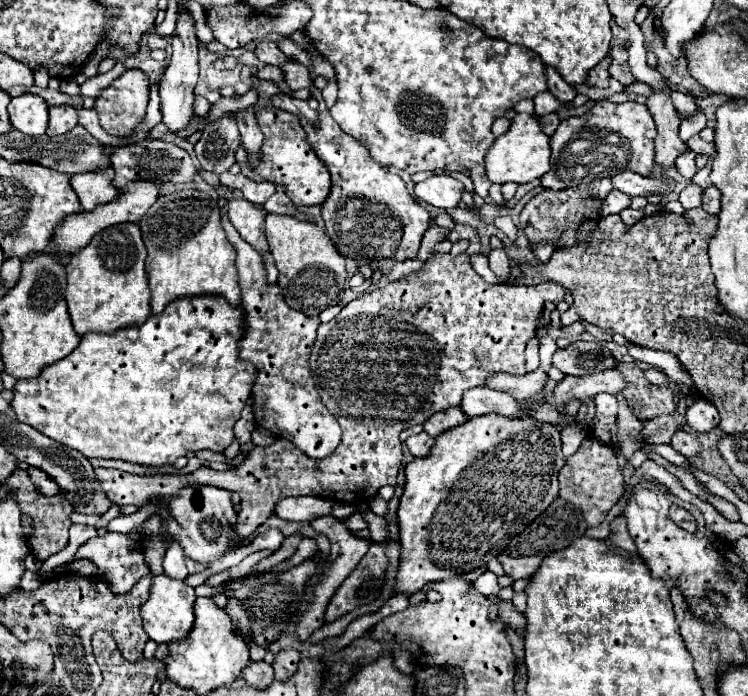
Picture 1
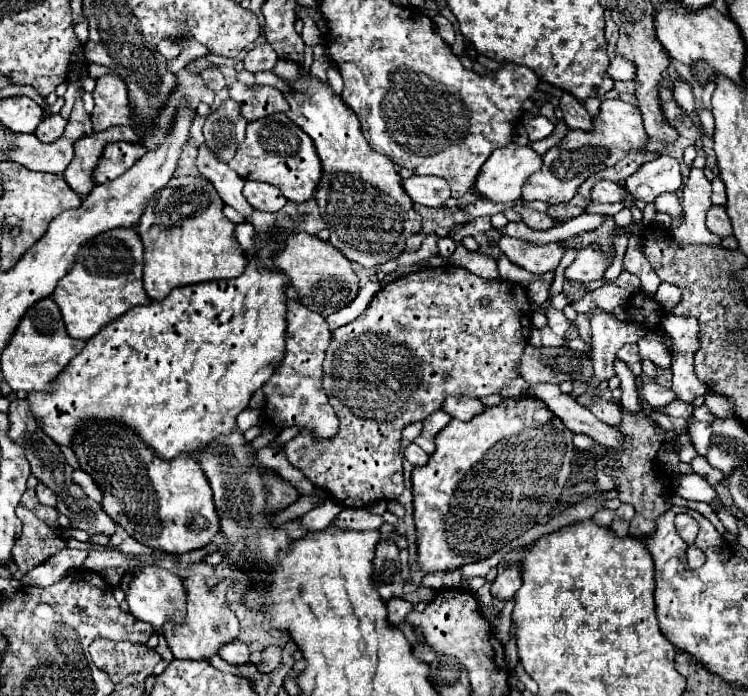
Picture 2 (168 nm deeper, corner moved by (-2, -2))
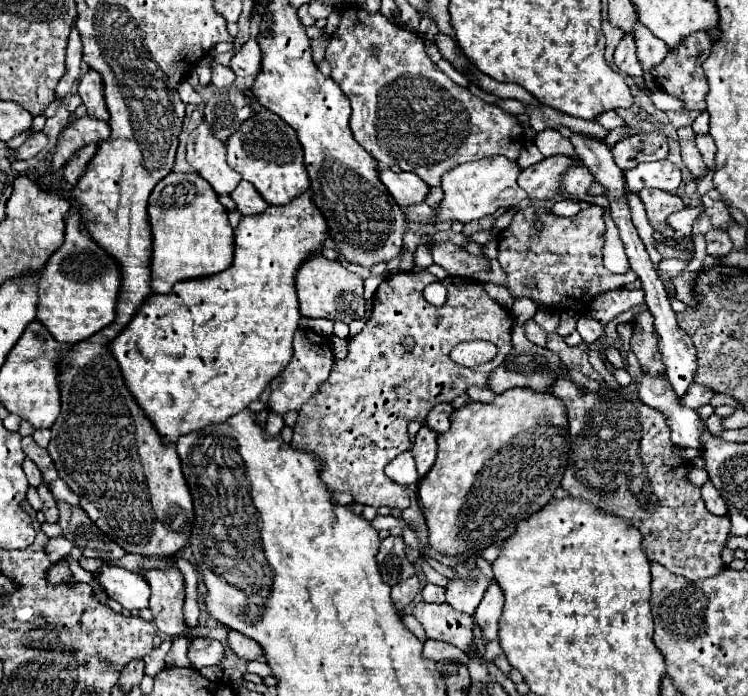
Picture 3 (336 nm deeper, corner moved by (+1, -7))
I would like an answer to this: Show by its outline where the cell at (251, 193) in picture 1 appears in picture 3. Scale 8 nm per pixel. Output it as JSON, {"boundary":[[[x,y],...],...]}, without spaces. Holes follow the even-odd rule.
{"boundary":[[[239,181],[239,185],[231,193],[231,199],[235,201],[237,209],[243,215],[259,215],[259,213],[263,213],[269,207],[263,201],[263,197],[255,191],[255,187],[251,183],[247,183],[247,181]]]}

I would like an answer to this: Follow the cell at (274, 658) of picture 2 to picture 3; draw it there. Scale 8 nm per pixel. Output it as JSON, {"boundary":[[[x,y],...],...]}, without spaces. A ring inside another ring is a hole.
{"boundary":[[[229,631],[227,633],[227,647],[245,661],[253,661],[253,659],[261,659],[263,657],[263,649],[259,647],[259,643],[255,643],[253,639],[247,639],[245,635],[237,633],[237,631]]]}

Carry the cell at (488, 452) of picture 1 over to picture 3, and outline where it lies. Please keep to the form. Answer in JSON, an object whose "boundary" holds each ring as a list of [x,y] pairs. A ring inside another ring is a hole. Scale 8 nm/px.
{"boundary":[[[515,387],[509,389],[501,395],[497,395],[491,403],[477,403],[471,401],[459,409],[455,409],[451,413],[451,429],[447,433],[441,433],[437,437],[439,443],[439,453],[437,453],[437,461],[433,465],[433,469],[427,473],[427,477],[423,477],[419,481],[419,503],[421,503],[421,511],[427,519],[427,527],[429,531],[429,543],[433,549],[441,551],[441,553],[449,553],[449,555],[459,555],[463,553],[467,547],[471,553],[481,551],[489,545],[499,545],[507,539],[507,535],[511,535],[515,531],[515,525],[523,519],[527,519],[529,515],[533,515],[535,511],[539,511],[543,505],[547,505],[553,499],[553,491],[559,487],[563,471],[567,467],[567,459],[569,459],[569,449],[571,449],[571,441],[569,441],[569,425],[567,425],[567,411],[563,407],[563,403],[559,399],[555,399],[551,393],[541,393],[541,391],[533,391],[533,389],[525,389],[525,387]]]}

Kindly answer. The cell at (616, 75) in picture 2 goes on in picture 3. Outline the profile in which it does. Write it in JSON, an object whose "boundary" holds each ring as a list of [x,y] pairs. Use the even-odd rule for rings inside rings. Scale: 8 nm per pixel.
{"boundary":[[[623,35],[623,39],[619,41],[615,49],[615,65],[623,69],[625,73],[629,73],[631,77],[643,77],[643,69],[637,59],[637,47],[635,47],[633,35]]]}

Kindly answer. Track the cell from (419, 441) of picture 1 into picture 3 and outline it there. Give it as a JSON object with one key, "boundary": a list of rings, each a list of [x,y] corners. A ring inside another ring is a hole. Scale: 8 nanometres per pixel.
{"boundary":[[[405,451],[405,453],[399,453],[387,467],[385,467],[385,473],[391,477],[391,481],[403,485],[403,487],[409,487],[413,483],[419,481],[419,475],[417,475],[417,469],[415,469],[415,459],[411,455],[411,451]]]}

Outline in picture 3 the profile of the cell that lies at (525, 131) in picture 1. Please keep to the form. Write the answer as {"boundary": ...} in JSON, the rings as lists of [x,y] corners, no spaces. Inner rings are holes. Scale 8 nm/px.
{"boundary":[[[489,157],[481,159],[475,163],[463,163],[441,179],[441,189],[443,189],[443,199],[441,203],[433,209],[435,217],[433,223],[445,223],[445,221],[459,221],[459,223],[469,223],[473,219],[487,217],[495,213],[499,207],[515,207],[519,205],[521,199],[527,197],[523,189],[517,185],[517,175],[521,167],[515,161],[509,161],[507,157]]]}

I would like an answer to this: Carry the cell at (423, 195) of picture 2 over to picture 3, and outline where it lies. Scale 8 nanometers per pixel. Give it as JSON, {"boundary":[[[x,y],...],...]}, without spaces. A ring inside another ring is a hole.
{"boundary":[[[379,167],[379,179],[401,207],[421,203],[429,193],[429,185],[413,173],[395,173],[389,167]]]}

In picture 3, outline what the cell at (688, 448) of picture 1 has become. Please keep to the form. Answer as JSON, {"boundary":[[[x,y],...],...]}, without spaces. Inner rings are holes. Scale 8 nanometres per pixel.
{"boundary":[[[705,483],[701,487],[701,493],[703,493],[703,501],[705,501],[707,511],[711,511],[713,515],[727,515],[727,505],[711,483]]]}

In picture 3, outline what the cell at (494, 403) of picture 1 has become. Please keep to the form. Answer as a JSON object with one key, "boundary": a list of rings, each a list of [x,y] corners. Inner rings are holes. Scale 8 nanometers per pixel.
{"boundary":[[[439,403],[439,405],[435,405],[435,407],[429,411],[425,425],[431,427],[435,433],[445,433],[445,431],[449,429],[449,425],[451,425],[451,421],[449,421],[451,411],[453,411],[453,407],[451,407],[449,403]]]}

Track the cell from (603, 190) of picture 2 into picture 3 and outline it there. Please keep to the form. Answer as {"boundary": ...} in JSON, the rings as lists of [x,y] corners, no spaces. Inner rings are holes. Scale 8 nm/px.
{"boundary":[[[571,167],[563,173],[561,179],[561,187],[581,201],[587,199],[587,189],[591,183],[593,183],[593,175],[591,171],[587,171],[587,167]]]}

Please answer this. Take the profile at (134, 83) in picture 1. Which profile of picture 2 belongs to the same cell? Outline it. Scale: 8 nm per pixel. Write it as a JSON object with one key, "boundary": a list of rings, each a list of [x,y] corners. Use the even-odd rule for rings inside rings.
{"boundary":[[[106,74],[98,78],[98,84],[92,92],[94,96],[94,112],[92,124],[94,132],[104,132],[112,126],[132,126],[132,104],[128,100],[128,90],[122,78],[114,74]]]}

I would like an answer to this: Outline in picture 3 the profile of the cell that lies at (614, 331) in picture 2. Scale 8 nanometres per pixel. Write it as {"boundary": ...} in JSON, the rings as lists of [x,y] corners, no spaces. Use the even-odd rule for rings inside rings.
{"boundary":[[[613,289],[607,291],[603,295],[599,295],[591,307],[589,307],[589,315],[593,319],[597,319],[599,323],[607,325],[611,319],[615,319],[619,313],[639,305],[643,301],[643,291],[635,289],[635,291],[627,291],[627,289]]]}

